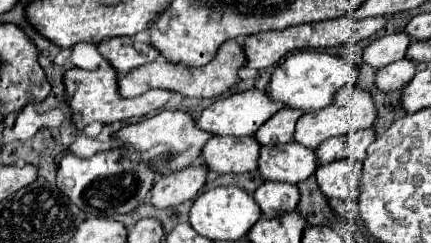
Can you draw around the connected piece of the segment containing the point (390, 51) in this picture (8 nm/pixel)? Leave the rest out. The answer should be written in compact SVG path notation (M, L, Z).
M392 33L392 35L378 37L364 49L362 61L374 69L386 67L402 59L408 45L410 45L410 37L406 33Z

